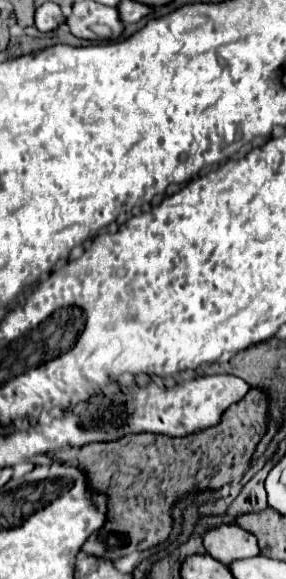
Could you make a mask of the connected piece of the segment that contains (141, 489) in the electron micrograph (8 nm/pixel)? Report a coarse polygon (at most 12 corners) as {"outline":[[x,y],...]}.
{"outline":[[251,388],[213,428],[59,452],[111,500],[83,554],[165,542],[173,504],[241,480],[267,424]]}

